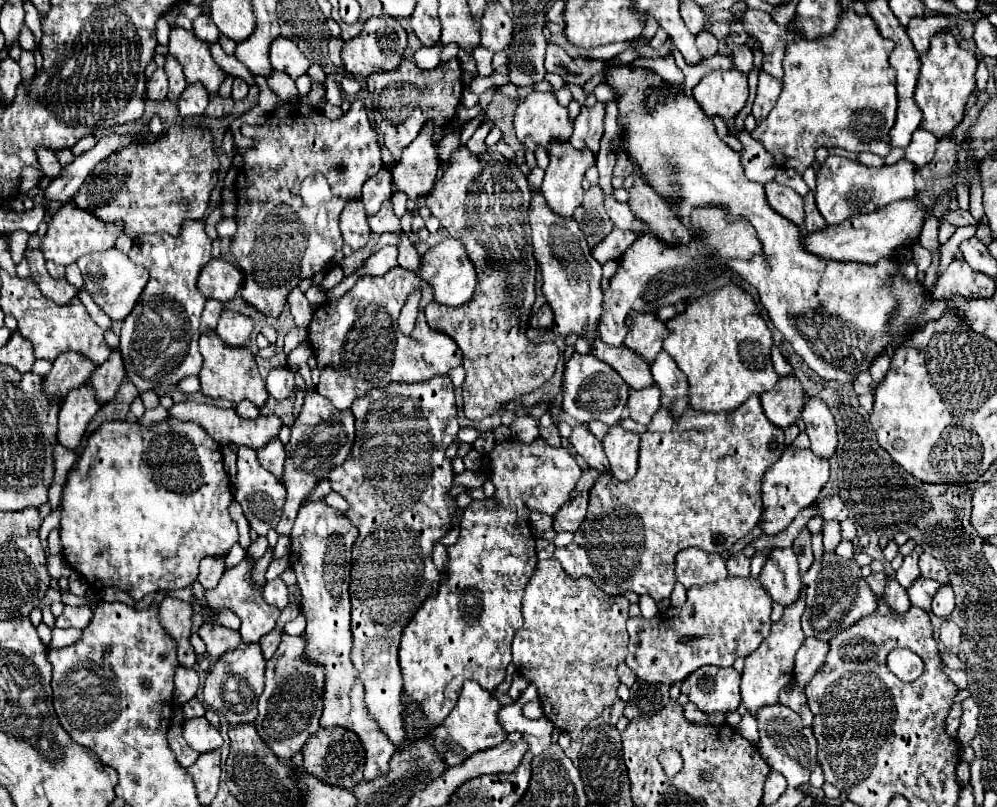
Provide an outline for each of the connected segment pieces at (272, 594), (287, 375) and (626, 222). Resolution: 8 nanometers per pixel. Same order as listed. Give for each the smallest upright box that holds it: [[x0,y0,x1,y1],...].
[[263,578,289,606],[267,368,295,400],[605,196,635,230]]

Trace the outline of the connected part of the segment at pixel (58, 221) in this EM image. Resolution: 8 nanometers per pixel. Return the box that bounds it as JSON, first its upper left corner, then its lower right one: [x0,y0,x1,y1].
[41,200,123,266]

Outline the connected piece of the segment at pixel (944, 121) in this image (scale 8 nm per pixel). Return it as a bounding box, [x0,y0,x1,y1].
[915,32,977,138]

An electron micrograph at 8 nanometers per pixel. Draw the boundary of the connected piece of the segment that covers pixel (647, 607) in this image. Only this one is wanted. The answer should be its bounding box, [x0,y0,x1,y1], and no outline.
[639,596,657,618]

